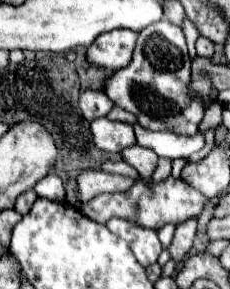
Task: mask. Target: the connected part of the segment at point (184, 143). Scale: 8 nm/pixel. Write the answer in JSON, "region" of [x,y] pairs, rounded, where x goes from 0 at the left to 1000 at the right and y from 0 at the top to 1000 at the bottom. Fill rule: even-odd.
{"region":[[[604,433],[578,439],[587,439],[596,495],[630,509],[665,509],[691,543],[735,543],[735,550],[830,543],[839,529],[891,509],[883,460],[857,460],[857,474],[804,474],[804,467],[717,460],[717,453],[630,453]]]}

